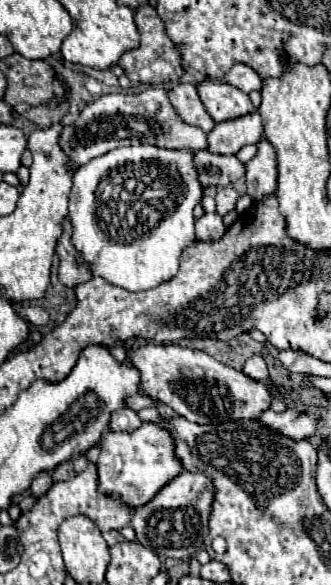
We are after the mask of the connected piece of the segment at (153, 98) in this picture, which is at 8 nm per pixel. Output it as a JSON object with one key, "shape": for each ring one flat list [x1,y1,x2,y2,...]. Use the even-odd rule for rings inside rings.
{"shape":[[148,88,140,94,104,94,98,100,86,104,74,124,66,124,58,146,68,156,68,168,76,170,78,166,90,162,96,156,102,156,114,148,130,144,154,144,160,148,190,148,204,150,206,134,200,128,184,124,170,100,168,92,162,88]]}

